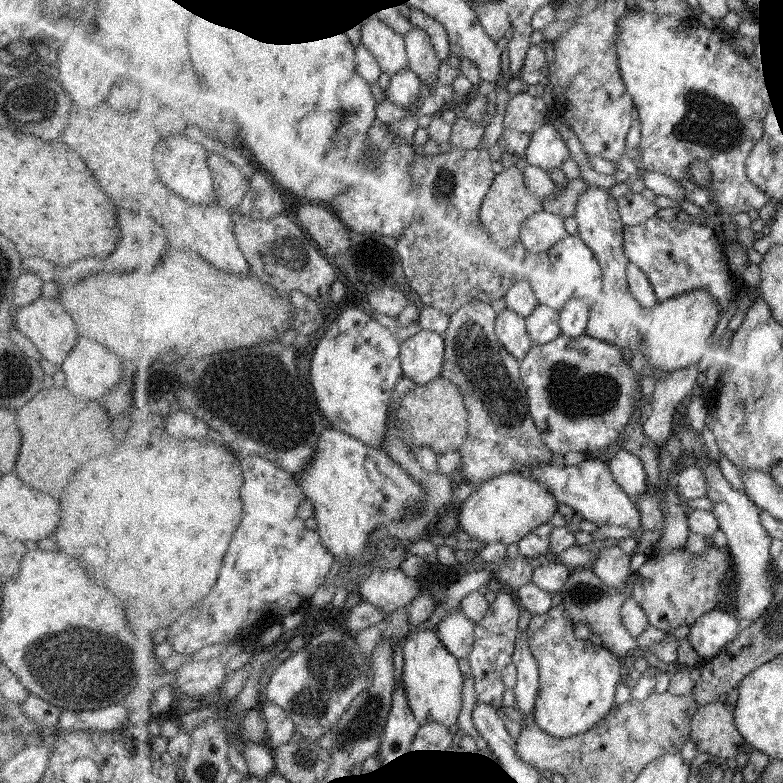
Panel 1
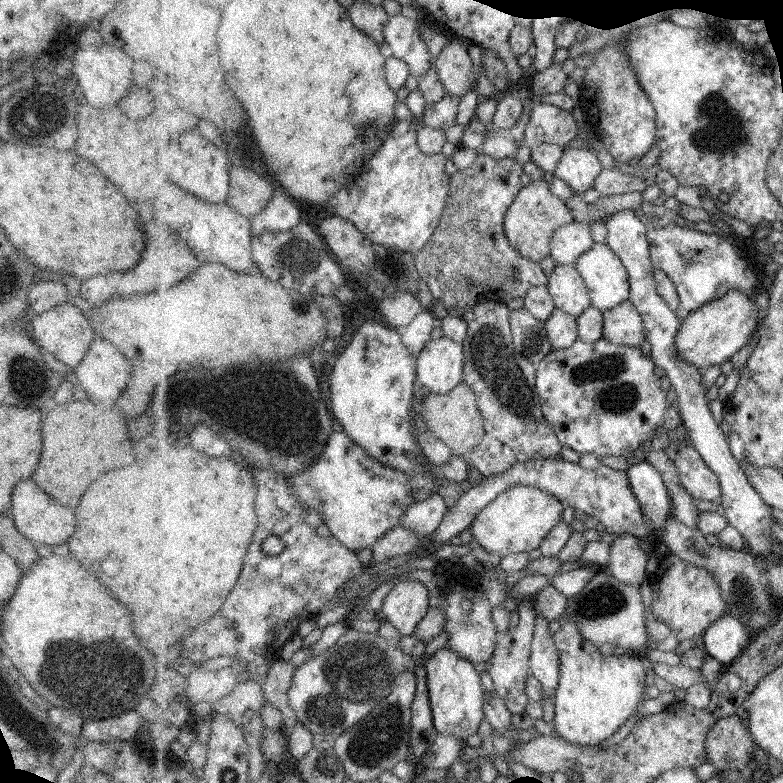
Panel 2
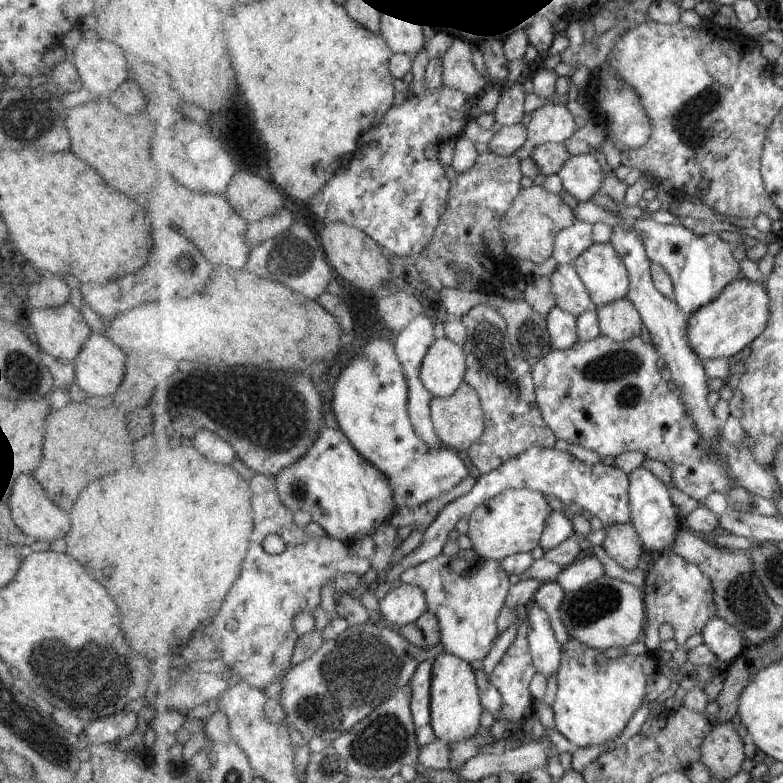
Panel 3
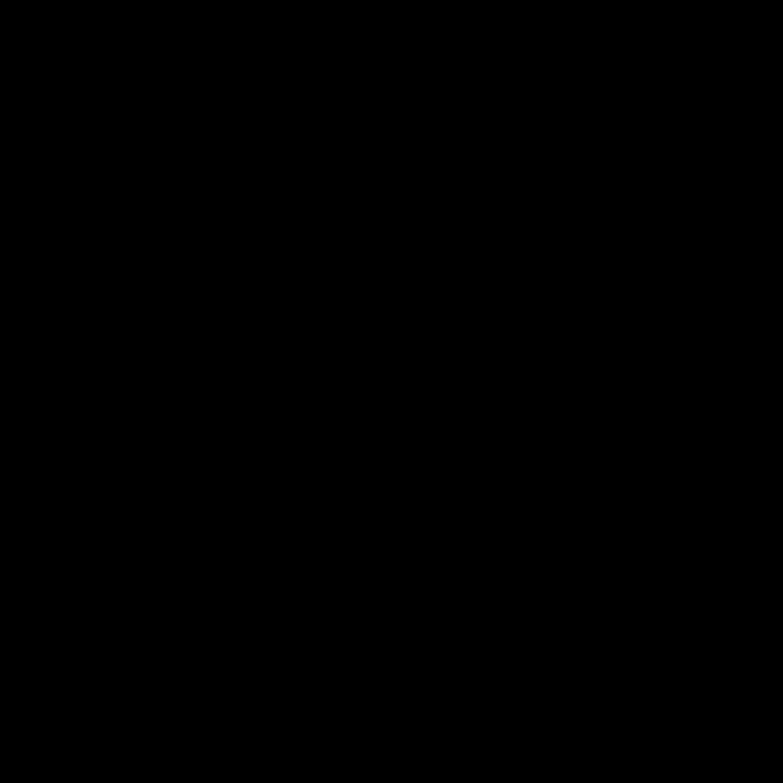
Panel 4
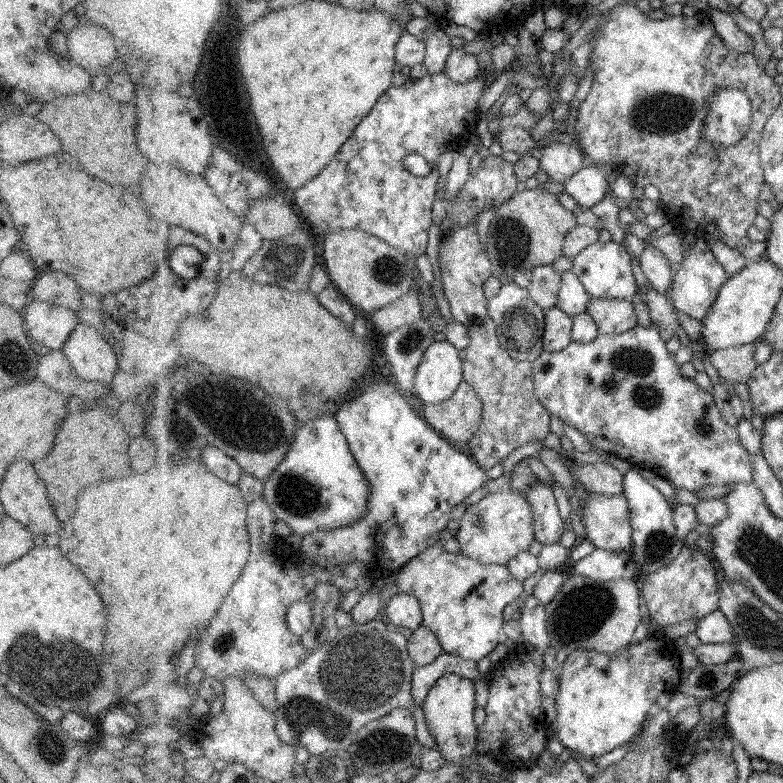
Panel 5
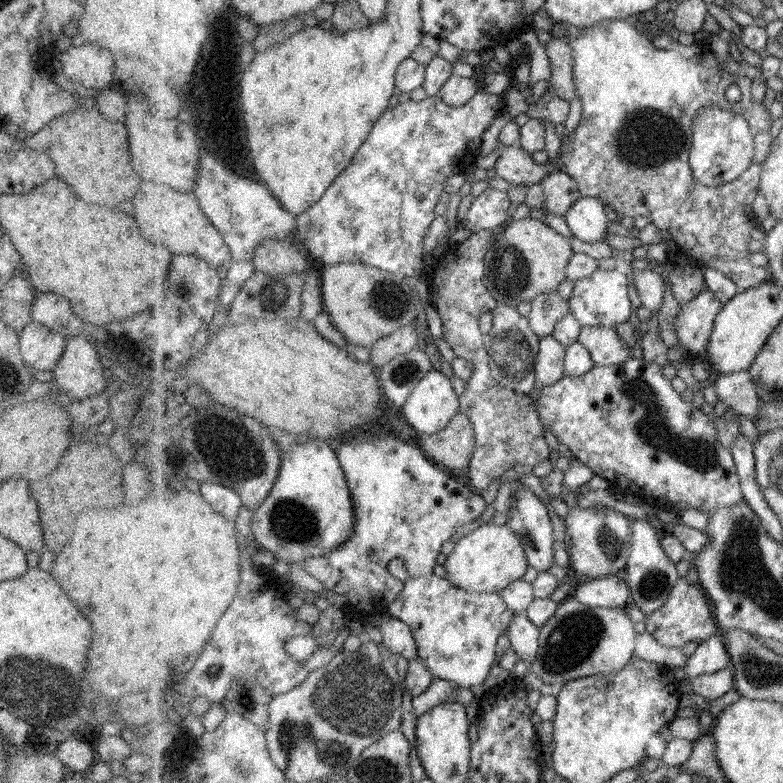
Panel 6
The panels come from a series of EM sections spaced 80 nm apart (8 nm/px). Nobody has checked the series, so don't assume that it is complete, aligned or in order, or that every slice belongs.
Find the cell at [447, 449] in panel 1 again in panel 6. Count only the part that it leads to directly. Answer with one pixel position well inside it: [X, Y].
[455, 446]

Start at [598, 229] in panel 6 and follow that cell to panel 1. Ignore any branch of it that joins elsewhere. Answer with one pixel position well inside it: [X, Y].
[548, 150]

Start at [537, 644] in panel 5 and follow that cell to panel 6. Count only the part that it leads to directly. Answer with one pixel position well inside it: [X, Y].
[525, 635]

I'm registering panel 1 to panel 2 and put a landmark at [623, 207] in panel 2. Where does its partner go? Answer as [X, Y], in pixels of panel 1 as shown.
[596, 197]

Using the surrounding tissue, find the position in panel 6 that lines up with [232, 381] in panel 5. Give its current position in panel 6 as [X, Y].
[228, 407]

